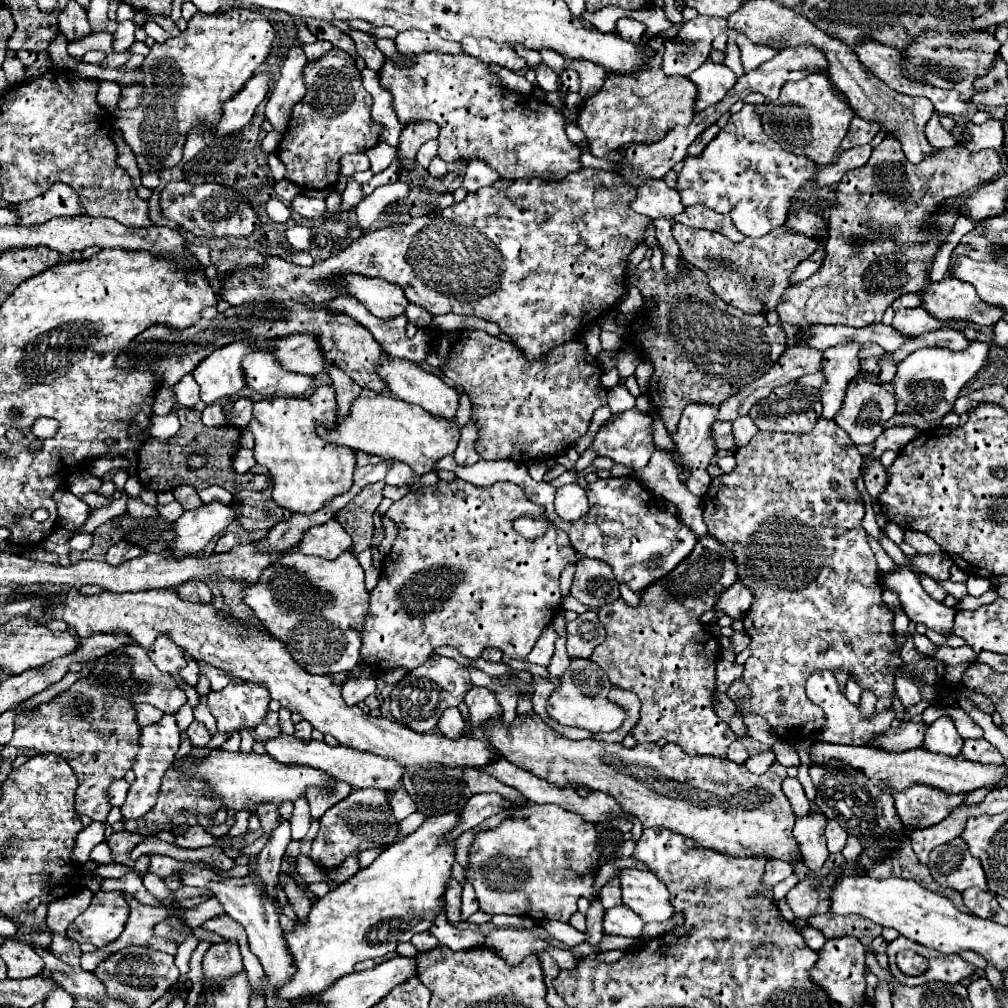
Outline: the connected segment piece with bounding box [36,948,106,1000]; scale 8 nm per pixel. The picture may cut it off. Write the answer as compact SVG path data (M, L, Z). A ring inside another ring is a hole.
M36 948L36 952L40 952L40 956L44 956L44 976L52 976L70 996L88 996L92 1000L104 1000L106 992L104 992L104 984L100 984L100 980L96 980L94 974L82 970L80 966L68 966L62 964L60 960L56 960L56 956L52 956L46 948Z

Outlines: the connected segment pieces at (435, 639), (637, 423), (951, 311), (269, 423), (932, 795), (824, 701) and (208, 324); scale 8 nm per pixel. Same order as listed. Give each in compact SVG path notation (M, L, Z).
M440 480L432 486L414 482L410 492L388 508L386 516L398 526L398 536L390 556L384 560L380 582L370 592L360 662L380 670L414 670L440 646L452 646L468 658L478 658L486 648L494 646L506 658L524 660L544 626L560 610L562 570L576 562L576 550L560 528L550 526L544 536L534 540L520 536L512 528L512 522L520 516L544 516L544 506L530 502L522 488L512 482L496 482L482 488L464 480Z
M636 408L626 410L624 414L620 414L618 418L612 418L610 422L606 422L594 442L590 444L590 450L594 450L598 456L608 456L618 464L624 464L632 470L640 470L648 464L652 452L654 452L654 442L652 442L652 416L648 412L640 412Z
M950 275L926 288L924 308L938 320L964 320L978 326L994 326L1004 316L1002 306L986 304L975 288Z
M318 386L312 396L270 396L262 398L254 404L254 416L248 424L248 430L254 434L256 446L254 446L254 458L258 464L266 466L272 476L272 496L278 506L284 506L290 512L298 514L312 514L324 506L324 502L332 500L334 496L340 496L350 490L352 486L352 472L356 468L356 454L346 446L336 446L332 442L326 442L318 436L316 426L328 426L332 428L336 424L338 402L332 386Z
M908 788L908 792L896 792L896 810L902 824L908 828L928 828L942 822L966 796L946 796L936 788Z
M814 672L814 674L808 678L806 694L808 694L808 698L810 698L814 704L818 704L818 706L824 710L824 714L826 714L826 726L813 737L818 741L832 742L832 744L864 744L864 740L868 740L868 736L886 732L886 728L890 728L892 720L896 718L896 712L888 710L888 712L880 712L880 714L876 712L870 720L862 720L858 706L850 704L850 702L846 700L846 696L840 694L838 684L836 684L836 678L834 678L832 672Z
M252 302L242 306L230 306L214 320L200 320L192 328L172 330L166 324L156 324L138 334L126 350L122 350L116 358L116 368L120 370L150 370L156 374L160 386L174 386L182 380L182 376L190 374L206 356L214 350L228 346L240 340L274 340L286 338L292 334L312 334L320 344L320 352L324 356L324 364L336 364L342 372L346 372L360 388L368 388L380 394L390 394L386 384L376 378L376 362L384 358L380 344L374 336L356 320L346 314L332 314L326 304L314 302Z

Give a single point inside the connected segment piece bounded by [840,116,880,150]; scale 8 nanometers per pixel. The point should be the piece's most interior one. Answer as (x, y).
(861, 132)

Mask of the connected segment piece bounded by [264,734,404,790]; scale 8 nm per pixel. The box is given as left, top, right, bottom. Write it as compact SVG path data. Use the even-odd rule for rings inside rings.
M282 734L278 738L266 740L264 742L268 754L282 764L300 764L300 766L310 766L310 768L318 768L326 774L330 774L336 780L344 780L348 784L352 784L354 788L380 788L380 790L392 790L396 788L396 784L402 780L402 772L404 768L400 764L396 764L394 760L382 760L382 756L372 756L370 752L356 752L344 746L328 746L326 742L318 742L318 740L310 740L310 742L302 742L296 736L288 736Z

